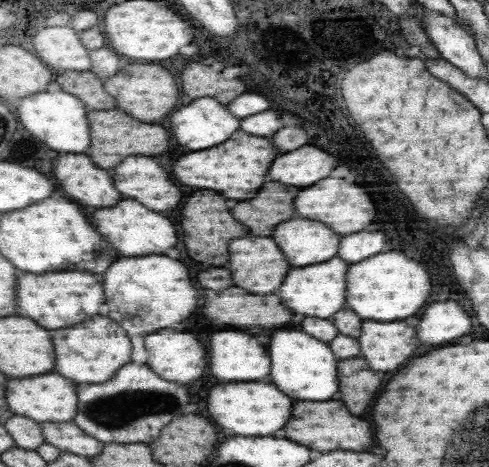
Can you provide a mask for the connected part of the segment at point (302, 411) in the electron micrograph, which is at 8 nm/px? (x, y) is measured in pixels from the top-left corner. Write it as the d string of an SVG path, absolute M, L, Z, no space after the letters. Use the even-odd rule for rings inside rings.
M300 401L300 405L296 405L296 417L292 417L292 425L288 425L288 429L284 431L286 437L292 437L292 441L312 445L312 449L316 451L336 451L336 449L368 451L372 445L370 423L346 411L342 401Z

